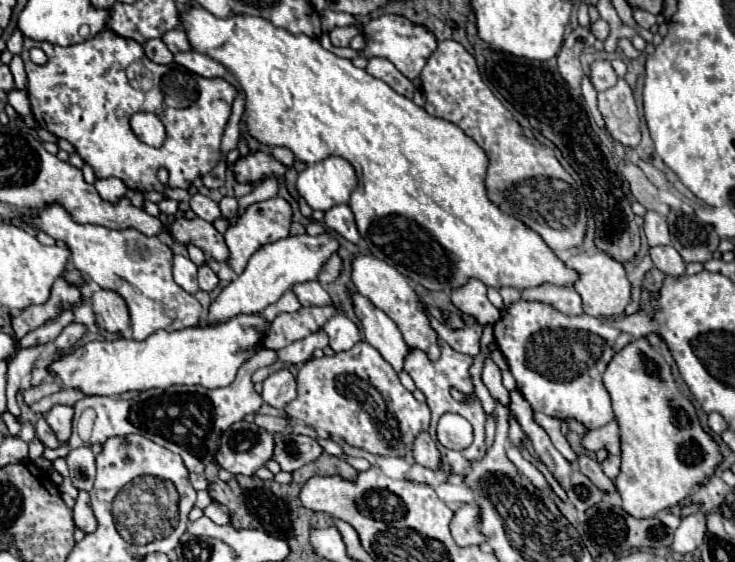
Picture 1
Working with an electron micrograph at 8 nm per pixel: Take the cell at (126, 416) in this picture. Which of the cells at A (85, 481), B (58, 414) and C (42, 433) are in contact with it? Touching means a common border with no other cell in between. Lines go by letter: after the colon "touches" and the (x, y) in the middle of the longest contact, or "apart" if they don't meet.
A: touches (76, 448)
B: touches (72, 426)
C: touches (53, 448)

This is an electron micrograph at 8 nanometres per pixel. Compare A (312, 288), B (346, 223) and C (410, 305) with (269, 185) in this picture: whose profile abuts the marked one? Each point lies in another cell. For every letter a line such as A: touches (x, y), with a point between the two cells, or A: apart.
A: apart
B: apart
C: apart

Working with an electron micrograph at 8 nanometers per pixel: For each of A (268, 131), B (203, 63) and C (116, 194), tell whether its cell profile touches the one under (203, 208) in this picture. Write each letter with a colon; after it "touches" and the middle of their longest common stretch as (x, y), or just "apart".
A: apart
B: apart
C: apart

